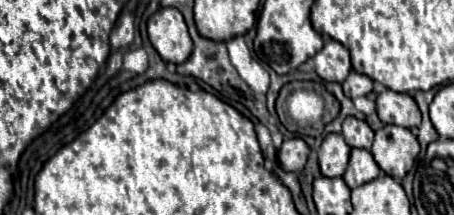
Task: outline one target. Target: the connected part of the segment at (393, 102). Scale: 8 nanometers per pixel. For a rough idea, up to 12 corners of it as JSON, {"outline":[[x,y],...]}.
{"outline":[[384,90],[376,98],[384,124],[420,126],[412,96]]}

